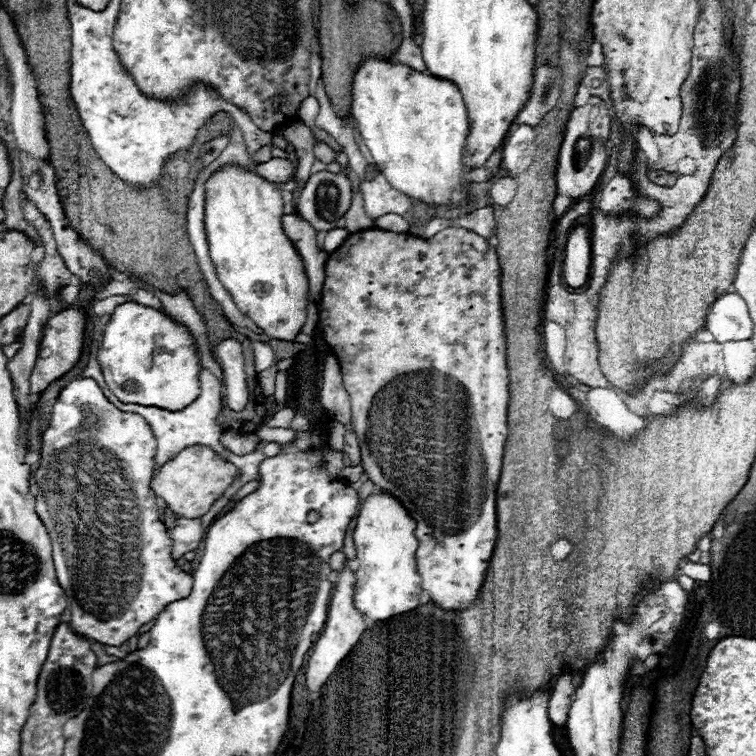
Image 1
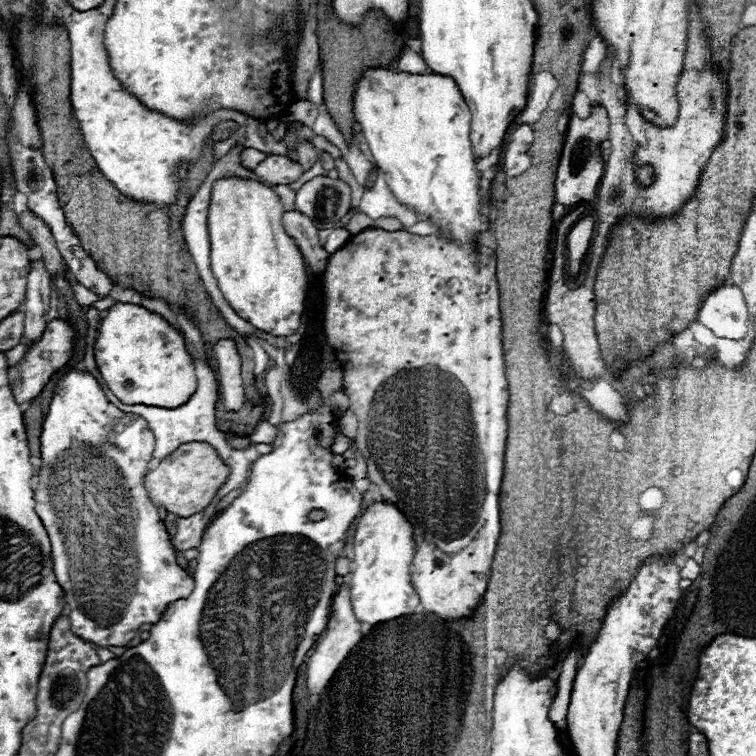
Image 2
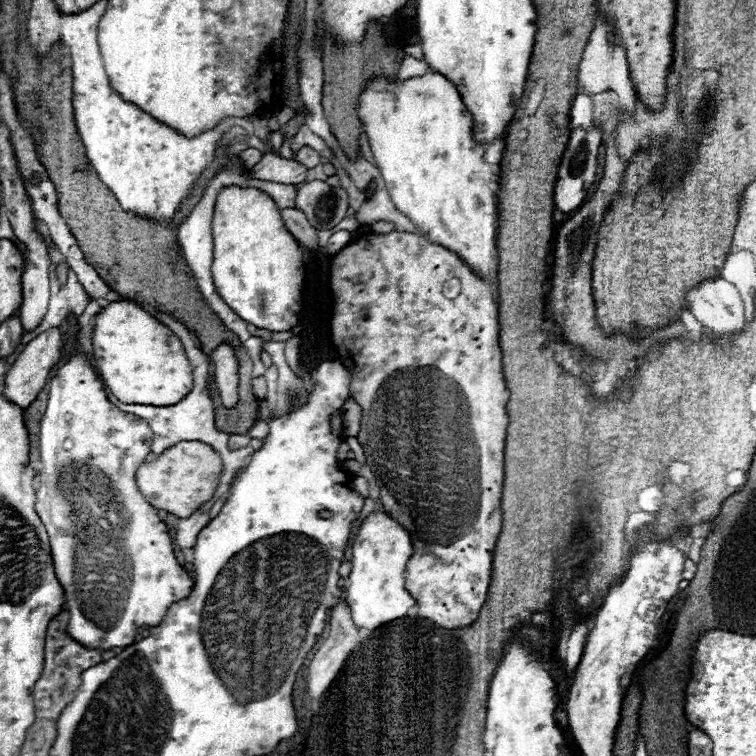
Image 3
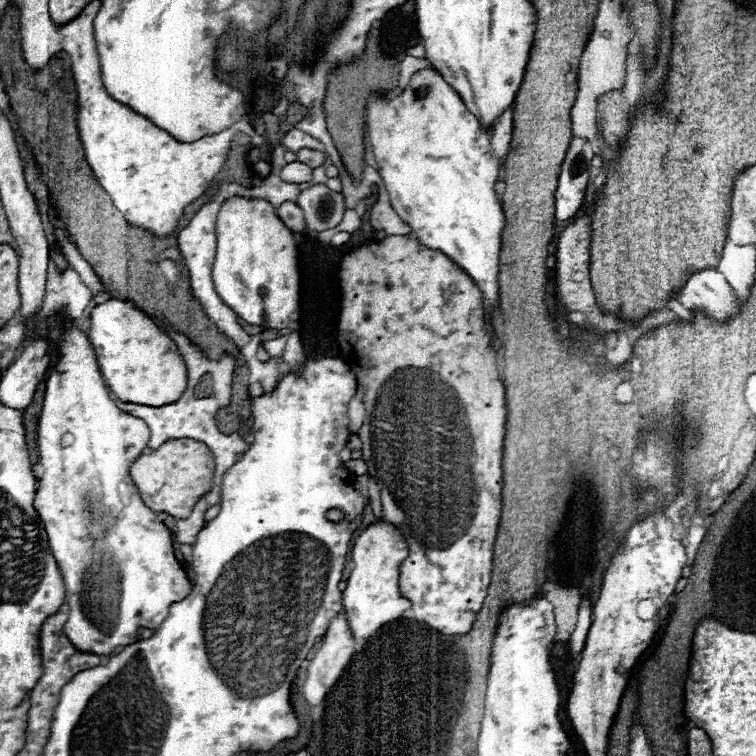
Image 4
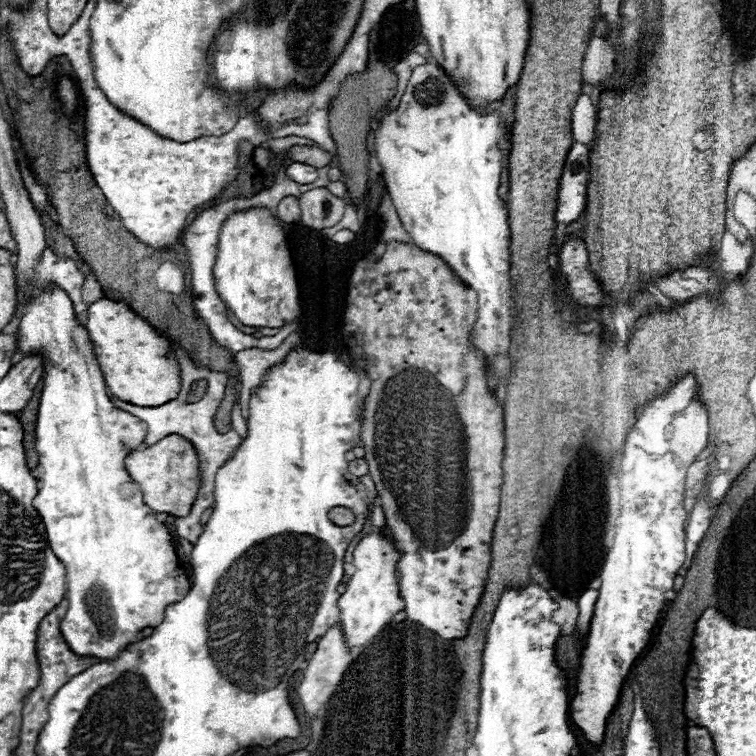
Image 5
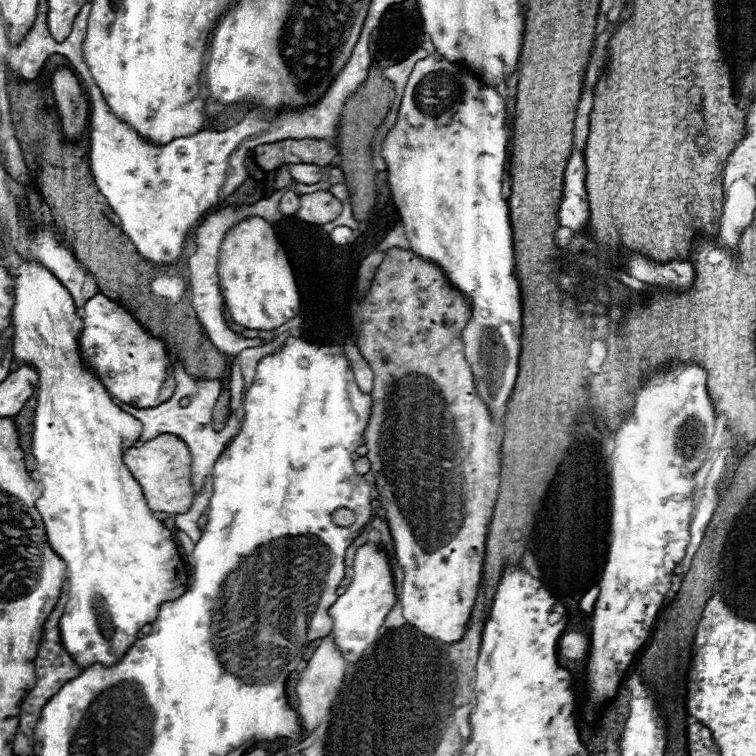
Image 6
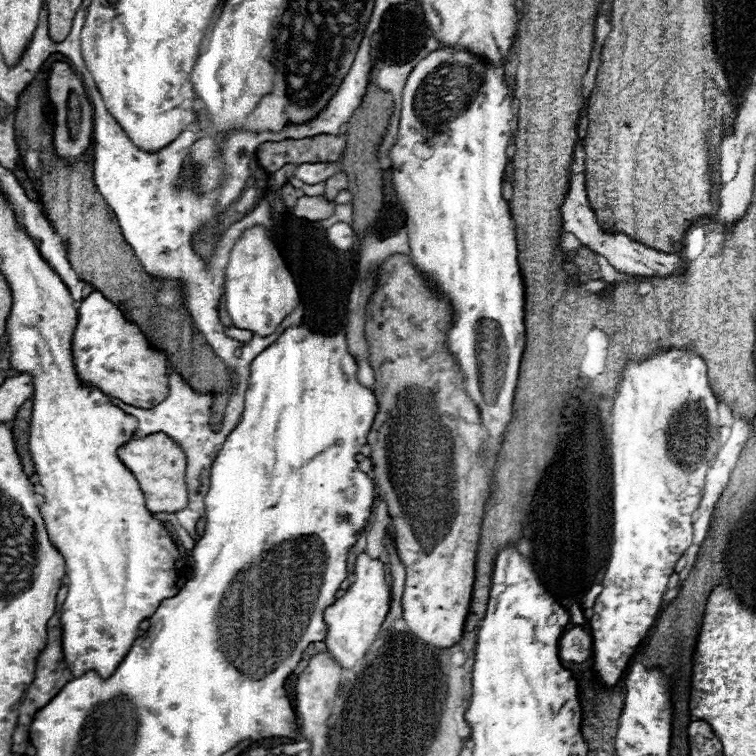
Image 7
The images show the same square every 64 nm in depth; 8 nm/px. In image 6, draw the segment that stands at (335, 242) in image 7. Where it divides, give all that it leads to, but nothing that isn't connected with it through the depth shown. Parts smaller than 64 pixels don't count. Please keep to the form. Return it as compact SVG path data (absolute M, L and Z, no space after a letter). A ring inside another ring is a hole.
M338 226L330 232L330 240L338 246L346 246L346 244L354 244L356 242L356 234L352 228L348 226Z

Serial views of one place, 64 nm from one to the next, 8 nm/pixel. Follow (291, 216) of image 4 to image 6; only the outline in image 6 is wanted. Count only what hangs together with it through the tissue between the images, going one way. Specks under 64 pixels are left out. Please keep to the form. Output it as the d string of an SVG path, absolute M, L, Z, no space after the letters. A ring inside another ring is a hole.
M288 190L288 192L284 194L284 198L282 198L282 214L284 214L284 216L296 214L296 210L298 210L298 200L300 200L300 196L294 194L292 190Z

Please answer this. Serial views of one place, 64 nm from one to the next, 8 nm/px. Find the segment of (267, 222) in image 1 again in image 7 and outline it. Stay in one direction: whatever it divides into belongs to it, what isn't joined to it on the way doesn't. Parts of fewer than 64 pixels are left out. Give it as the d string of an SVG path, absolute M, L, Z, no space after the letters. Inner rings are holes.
M256 226L250 228L242 234L240 240L236 240L232 252L230 252L230 260L228 260L228 268L226 268L226 282L224 282L224 306L228 310L228 316L232 320L232 324L236 328L242 330L250 330L256 336L270 336L276 332L276 328L280 326L280 322L284 320L284 316L298 304L298 288L296 282L290 274L290 270L286 268L278 248L272 244L272 240L268 238L266 230Z

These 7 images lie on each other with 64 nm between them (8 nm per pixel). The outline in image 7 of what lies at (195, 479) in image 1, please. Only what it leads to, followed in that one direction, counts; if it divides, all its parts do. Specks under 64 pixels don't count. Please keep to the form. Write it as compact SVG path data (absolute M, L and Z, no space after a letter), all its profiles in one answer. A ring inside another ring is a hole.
M164 432L150 434L144 438L132 438L128 444L116 450L116 456L122 464L134 474L140 484L140 490L146 498L146 508L150 512L178 512L188 504L188 490L186 490L186 456L180 446L166 436Z

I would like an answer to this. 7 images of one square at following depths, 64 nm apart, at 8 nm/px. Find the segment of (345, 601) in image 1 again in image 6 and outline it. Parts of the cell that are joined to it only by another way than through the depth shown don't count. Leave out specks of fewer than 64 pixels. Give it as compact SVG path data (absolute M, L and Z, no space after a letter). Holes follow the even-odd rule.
M332 636L322 638L322 644L316 648L312 658L308 660L308 666L302 670L298 686L296 686L298 714L300 714L300 718L304 722L304 728L308 732L314 732L320 726L320 720L330 712L330 708L332 708L332 704L334 704L334 700L338 696L338 690L340 690L346 666L348 666L348 662L342 658L342 654L336 648Z

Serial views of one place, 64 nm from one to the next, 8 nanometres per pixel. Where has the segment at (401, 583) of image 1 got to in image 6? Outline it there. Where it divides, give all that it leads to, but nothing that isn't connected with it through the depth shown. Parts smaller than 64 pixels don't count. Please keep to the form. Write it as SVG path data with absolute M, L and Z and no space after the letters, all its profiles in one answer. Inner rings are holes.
M370 544L360 546L354 556L354 578L346 588L346 592L334 602L334 606L330 606L330 616L334 618L332 628L334 642L350 664L358 662L366 652L366 648L376 642L378 630L384 624L386 614L394 608L394 604L396 604L396 588L386 552L384 550L376 552Z

